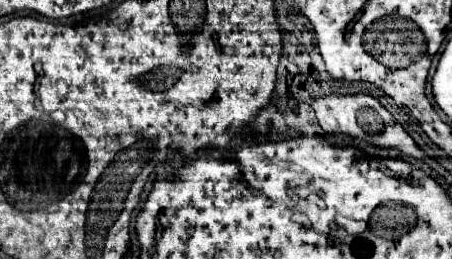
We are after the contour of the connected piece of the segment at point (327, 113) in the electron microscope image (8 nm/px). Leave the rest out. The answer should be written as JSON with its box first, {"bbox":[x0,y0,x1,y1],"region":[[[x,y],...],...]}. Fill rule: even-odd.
{"bbox":[311,93,435,165],"region":[[[331,93],[331,95],[325,95],[321,99],[315,99],[311,103],[311,107],[315,109],[317,113],[317,119],[321,123],[321,127],[327,131],[327,133],[343,133],[343,135],[349,135],[349,137],[357,137],[357,139],[365,139],[377,147],[393,147],[405,155],[411,155],[415,159],[421,159],[429,165],[433,165],[435,161],[431,157],[427,157],[419,147],[417,143],[411,139],[411,135],[393,119],[393,115],[371,95],[363,95],[363,93],[357,93],[357,95],[337,95],[337,93]]]}

